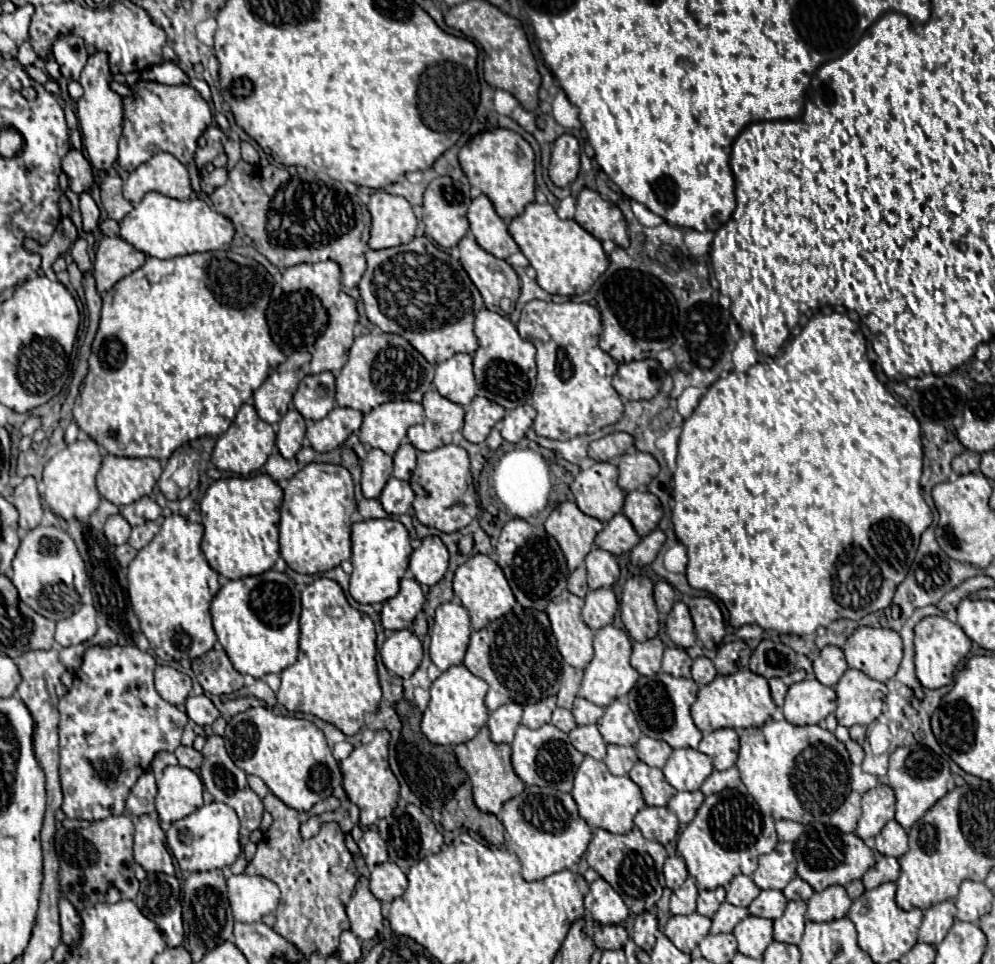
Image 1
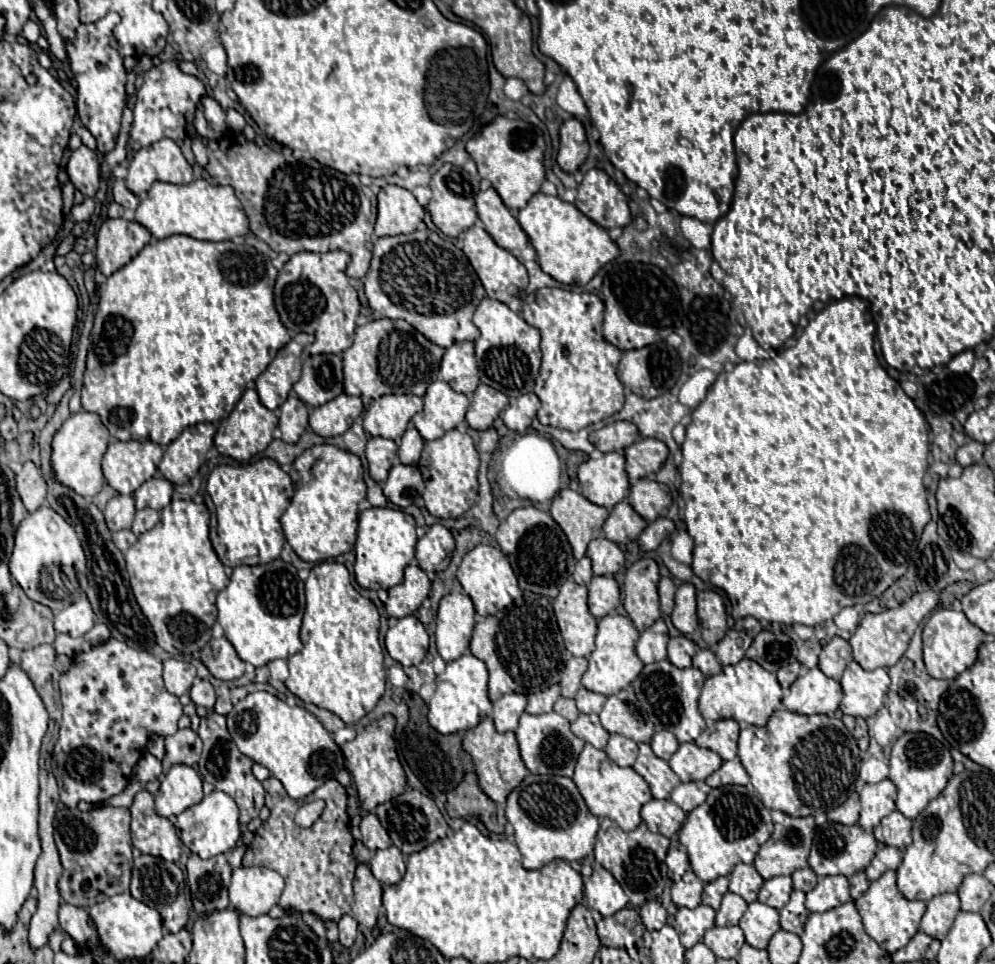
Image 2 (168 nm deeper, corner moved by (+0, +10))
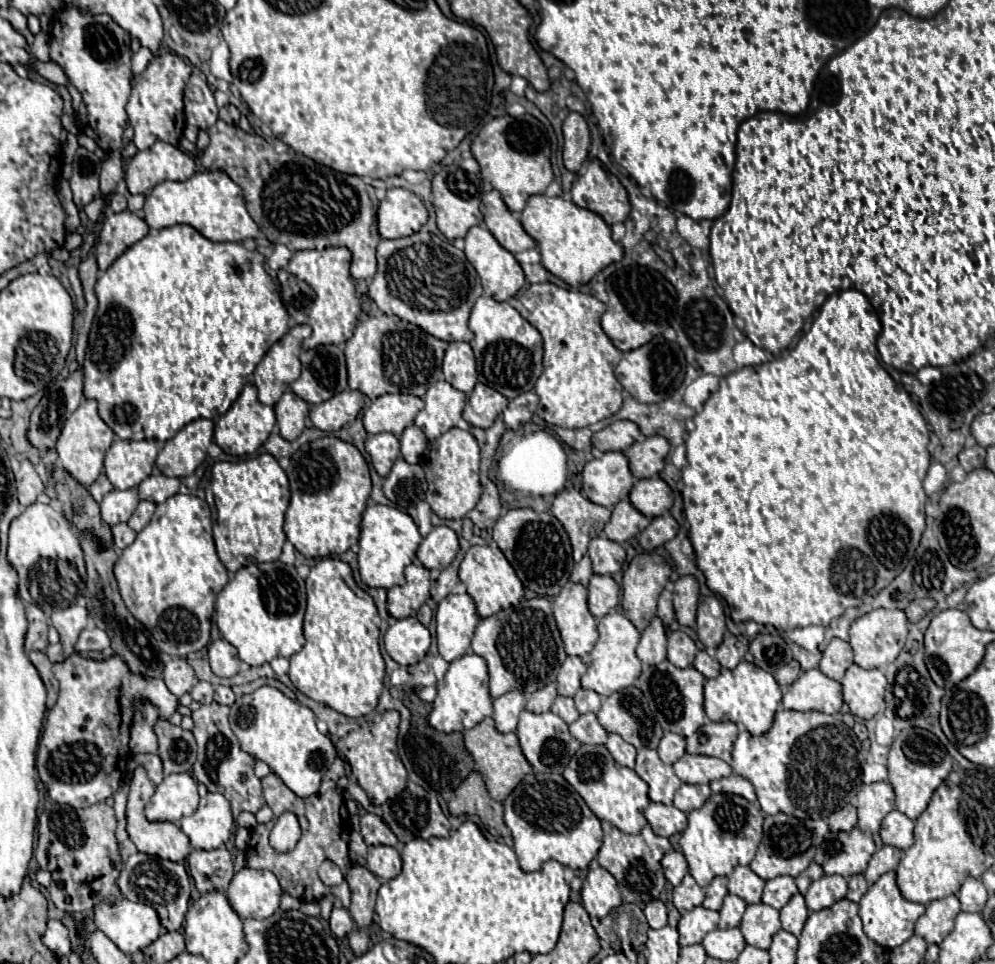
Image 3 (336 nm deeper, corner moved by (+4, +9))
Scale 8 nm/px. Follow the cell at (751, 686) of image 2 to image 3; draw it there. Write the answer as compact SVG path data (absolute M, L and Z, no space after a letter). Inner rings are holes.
M740 661L734 671L722 669L718 677L704 683L704 711L712 721L732 721L744 725L752 735L764 735L774 721L776 707L782 699L776 679L758 665Z

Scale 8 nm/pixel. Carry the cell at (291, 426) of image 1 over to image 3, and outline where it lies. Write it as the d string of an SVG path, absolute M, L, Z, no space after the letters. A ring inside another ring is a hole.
M288 389L280 397L280 401L274 405L274 411L276 411L276 421L278 421L280 435L286 441L294 441L306 427L308 403Z

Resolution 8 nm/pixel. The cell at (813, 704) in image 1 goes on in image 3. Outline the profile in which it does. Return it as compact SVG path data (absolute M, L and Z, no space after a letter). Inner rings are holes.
M812 669L812 671L804 671L784 693L782 697L782 705L786 709L794 709L794 711L822 711L828 715L834 715L842 709L844 699L842 699L842 685L830 677L826 677L820 669Z

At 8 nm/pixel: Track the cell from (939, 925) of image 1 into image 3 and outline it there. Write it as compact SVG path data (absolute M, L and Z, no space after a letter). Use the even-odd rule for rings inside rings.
M950 895L926 905L926 913L916 921L916 935L926 943L940 945L944 937L954 929L954 919L960 913L960 901Z

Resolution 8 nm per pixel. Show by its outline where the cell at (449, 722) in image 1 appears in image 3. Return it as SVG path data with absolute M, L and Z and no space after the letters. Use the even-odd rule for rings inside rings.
M468 653L456 661L452 661L446 677L442 681L438 681L438 697L434 701L434 709L432 709L428 721L434 729L452 733L452 731L472 729L488 715L492 715L492 697L488 693L486 661L476 653Z

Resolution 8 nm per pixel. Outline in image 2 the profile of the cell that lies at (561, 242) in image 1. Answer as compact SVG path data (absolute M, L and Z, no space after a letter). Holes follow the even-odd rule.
M536 192L528 200L526 208L520 210L518 222L538 254L540 268L560 284L586 286L604 264L620 254L618 246L610 240L602 226L594 224L574 204L562 202L558 196Z

